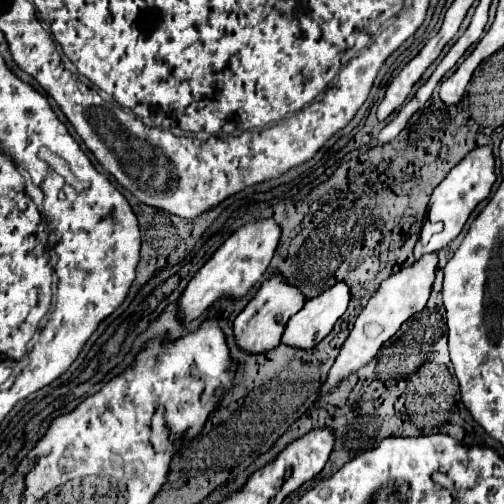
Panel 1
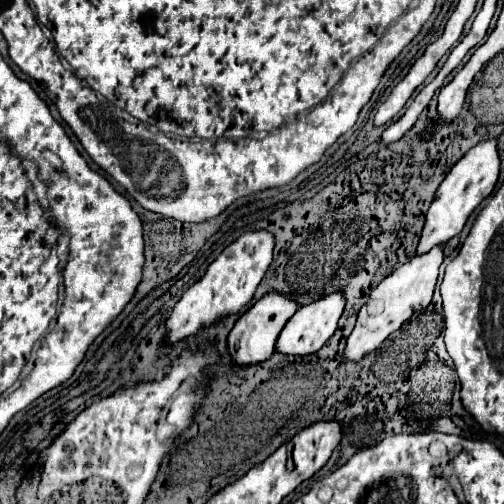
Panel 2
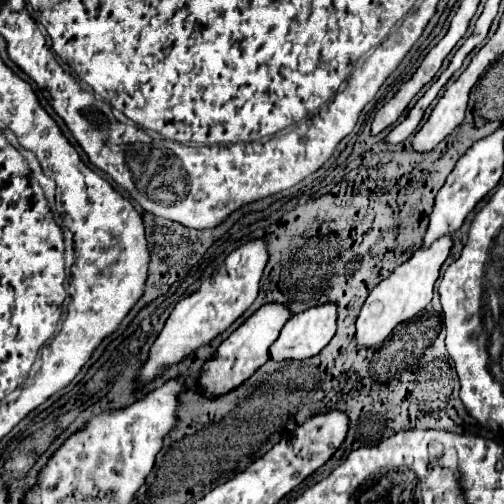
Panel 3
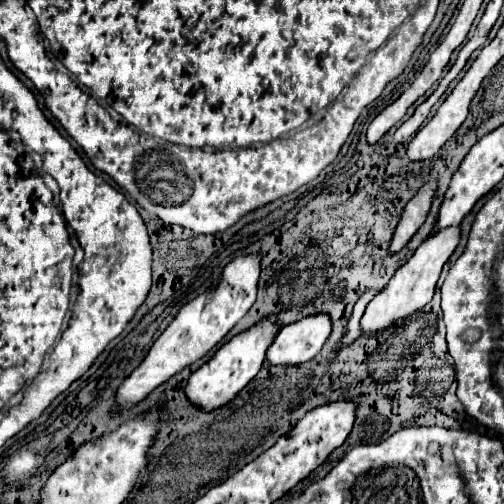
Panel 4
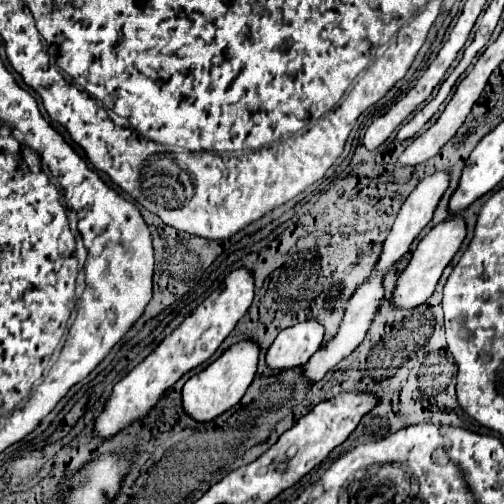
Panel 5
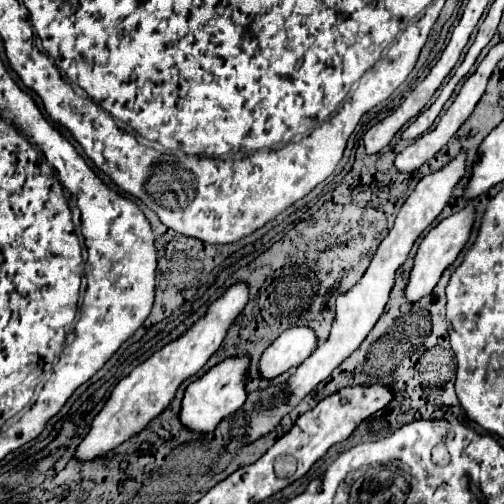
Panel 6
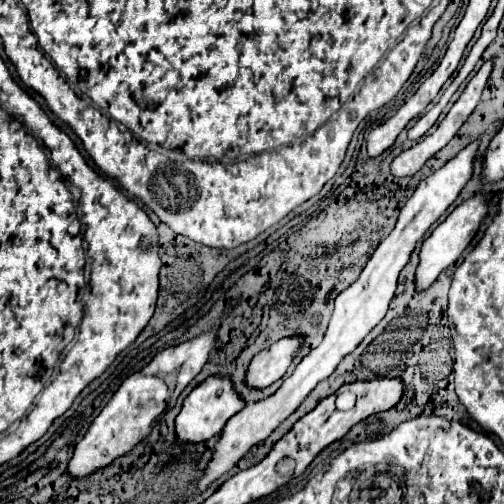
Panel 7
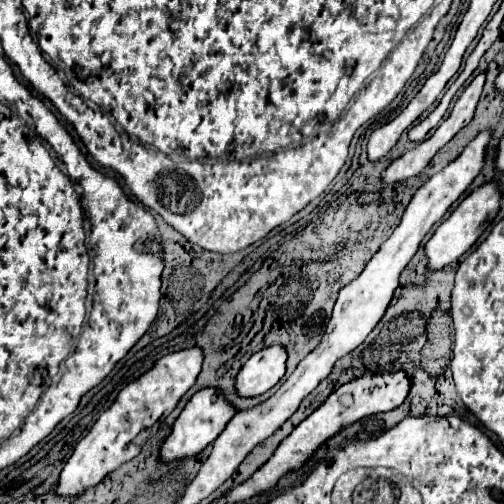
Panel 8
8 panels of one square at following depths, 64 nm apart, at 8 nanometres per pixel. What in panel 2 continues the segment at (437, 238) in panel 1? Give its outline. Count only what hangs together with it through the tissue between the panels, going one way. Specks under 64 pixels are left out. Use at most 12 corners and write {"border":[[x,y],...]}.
{"border":[[498,140],[470,148],[426,214],[418,252],[446,244],[500,176]]}

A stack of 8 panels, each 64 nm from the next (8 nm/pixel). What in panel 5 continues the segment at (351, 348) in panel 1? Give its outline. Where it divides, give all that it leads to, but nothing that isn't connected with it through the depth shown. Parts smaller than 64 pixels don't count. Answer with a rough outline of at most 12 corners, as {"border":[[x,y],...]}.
{"border":[[448,218],[420,240],[398,276],[394,306],[412,310],[432,296],[466,238]]}

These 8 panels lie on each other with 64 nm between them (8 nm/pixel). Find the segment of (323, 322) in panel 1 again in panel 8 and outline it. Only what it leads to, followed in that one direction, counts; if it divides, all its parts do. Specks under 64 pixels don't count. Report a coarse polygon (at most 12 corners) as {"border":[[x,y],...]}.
{"border":[[286,350],[252,354],[236,376],[236,394],[254,398],[286,372]]}

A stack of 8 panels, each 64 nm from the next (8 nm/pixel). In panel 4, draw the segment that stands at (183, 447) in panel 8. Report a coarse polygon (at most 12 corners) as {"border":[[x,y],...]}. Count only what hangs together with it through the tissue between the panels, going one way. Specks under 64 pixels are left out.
{"border":[[278,326],[234,336],[188,378],[202,412],[228,402],[262,368]]}

